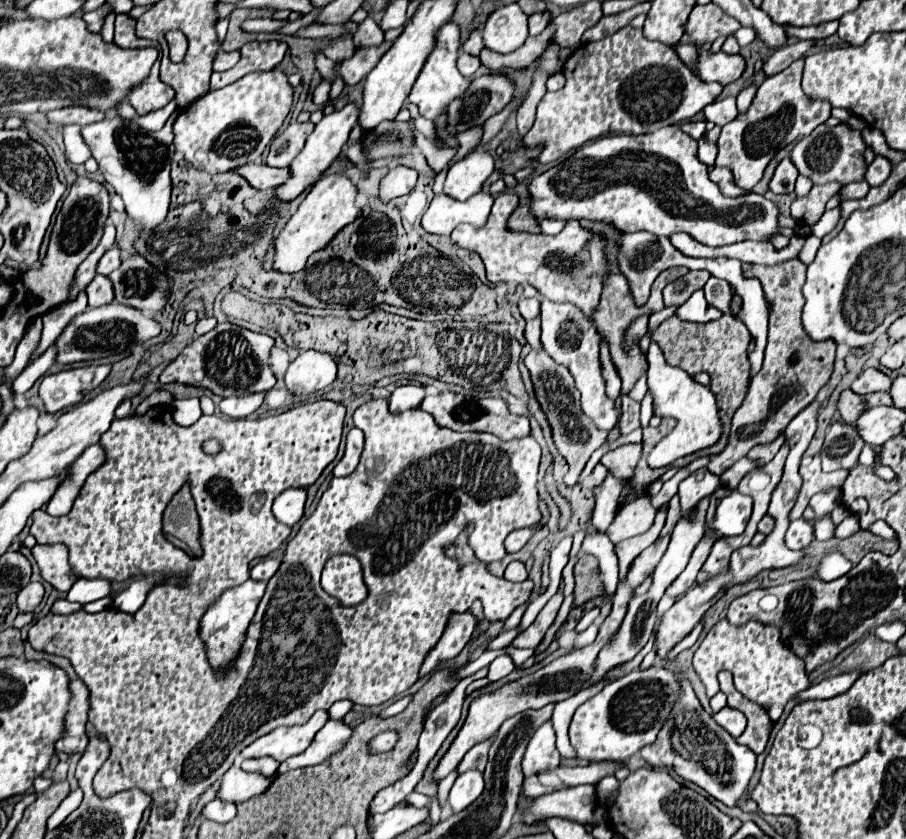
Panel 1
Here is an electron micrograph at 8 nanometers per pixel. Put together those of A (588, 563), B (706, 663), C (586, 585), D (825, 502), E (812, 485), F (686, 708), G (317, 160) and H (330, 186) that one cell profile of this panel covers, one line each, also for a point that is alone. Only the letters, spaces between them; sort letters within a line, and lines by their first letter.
A C
B
D
E
F
G
H

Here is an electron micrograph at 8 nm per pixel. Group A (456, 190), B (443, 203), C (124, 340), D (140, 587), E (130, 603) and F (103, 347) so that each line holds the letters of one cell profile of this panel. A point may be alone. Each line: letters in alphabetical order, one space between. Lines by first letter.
A
B
C F
D E

